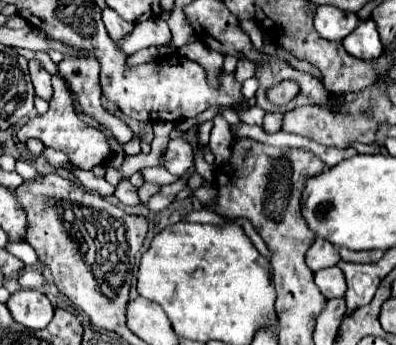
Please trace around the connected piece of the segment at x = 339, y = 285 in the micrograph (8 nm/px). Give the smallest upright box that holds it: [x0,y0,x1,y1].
[315,265,345,299]

